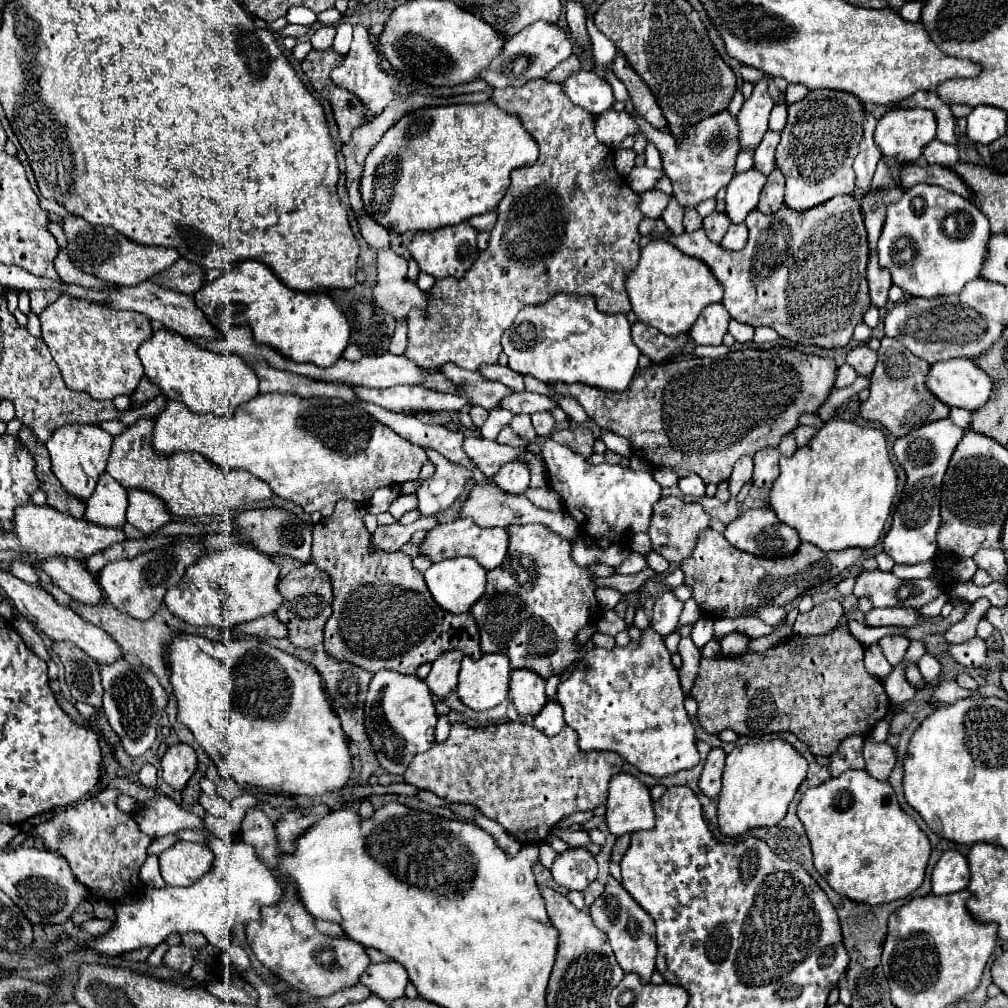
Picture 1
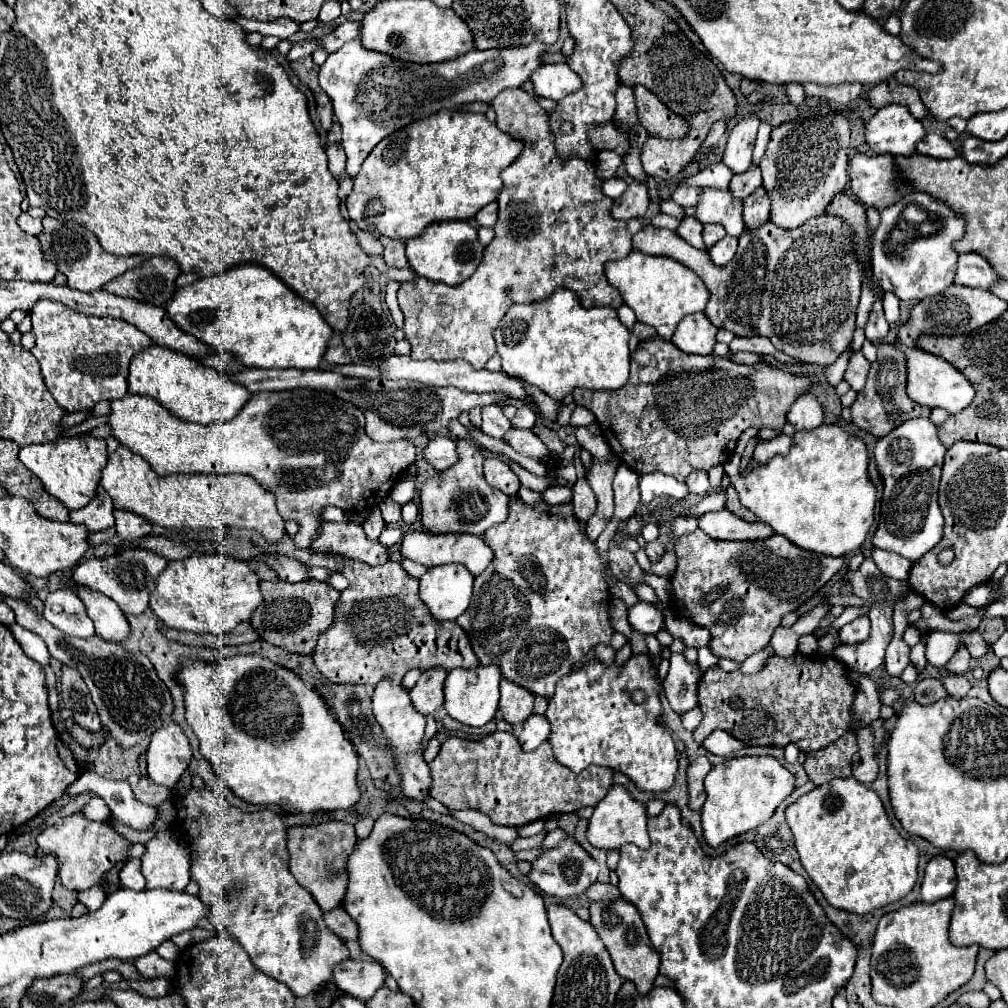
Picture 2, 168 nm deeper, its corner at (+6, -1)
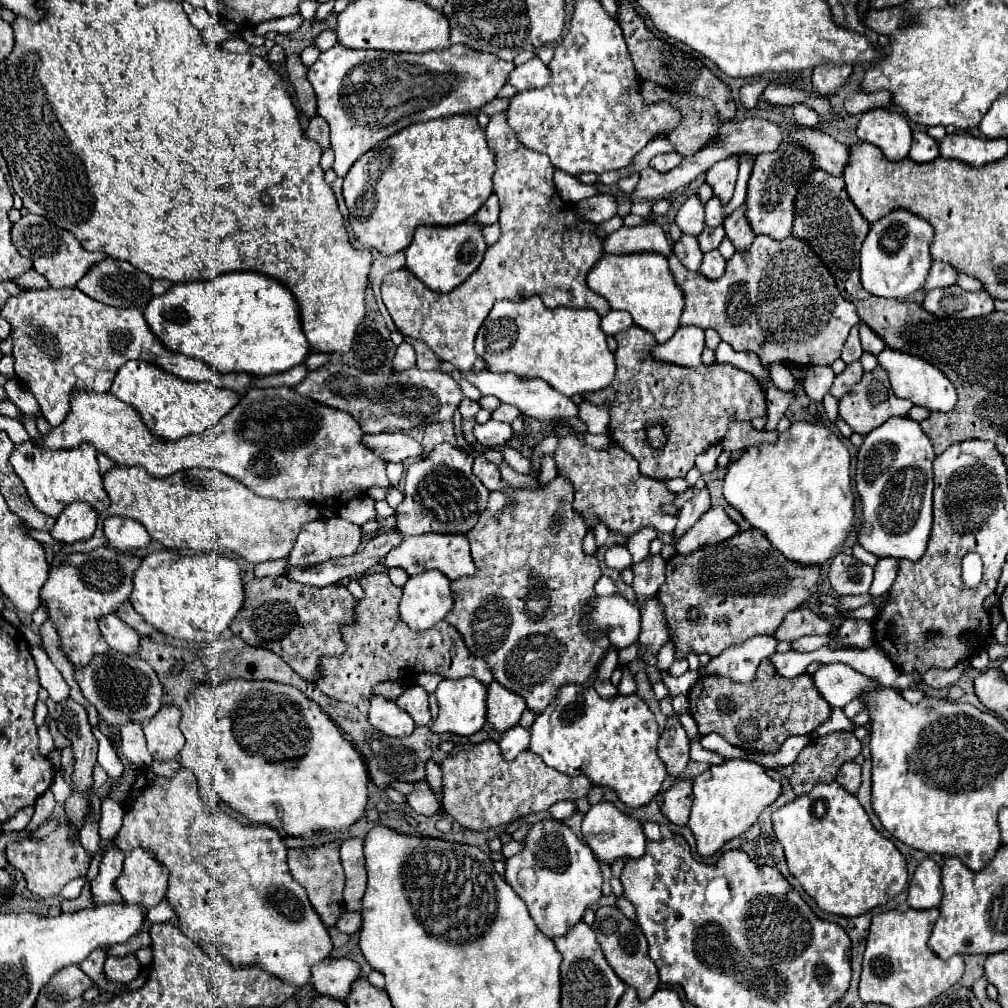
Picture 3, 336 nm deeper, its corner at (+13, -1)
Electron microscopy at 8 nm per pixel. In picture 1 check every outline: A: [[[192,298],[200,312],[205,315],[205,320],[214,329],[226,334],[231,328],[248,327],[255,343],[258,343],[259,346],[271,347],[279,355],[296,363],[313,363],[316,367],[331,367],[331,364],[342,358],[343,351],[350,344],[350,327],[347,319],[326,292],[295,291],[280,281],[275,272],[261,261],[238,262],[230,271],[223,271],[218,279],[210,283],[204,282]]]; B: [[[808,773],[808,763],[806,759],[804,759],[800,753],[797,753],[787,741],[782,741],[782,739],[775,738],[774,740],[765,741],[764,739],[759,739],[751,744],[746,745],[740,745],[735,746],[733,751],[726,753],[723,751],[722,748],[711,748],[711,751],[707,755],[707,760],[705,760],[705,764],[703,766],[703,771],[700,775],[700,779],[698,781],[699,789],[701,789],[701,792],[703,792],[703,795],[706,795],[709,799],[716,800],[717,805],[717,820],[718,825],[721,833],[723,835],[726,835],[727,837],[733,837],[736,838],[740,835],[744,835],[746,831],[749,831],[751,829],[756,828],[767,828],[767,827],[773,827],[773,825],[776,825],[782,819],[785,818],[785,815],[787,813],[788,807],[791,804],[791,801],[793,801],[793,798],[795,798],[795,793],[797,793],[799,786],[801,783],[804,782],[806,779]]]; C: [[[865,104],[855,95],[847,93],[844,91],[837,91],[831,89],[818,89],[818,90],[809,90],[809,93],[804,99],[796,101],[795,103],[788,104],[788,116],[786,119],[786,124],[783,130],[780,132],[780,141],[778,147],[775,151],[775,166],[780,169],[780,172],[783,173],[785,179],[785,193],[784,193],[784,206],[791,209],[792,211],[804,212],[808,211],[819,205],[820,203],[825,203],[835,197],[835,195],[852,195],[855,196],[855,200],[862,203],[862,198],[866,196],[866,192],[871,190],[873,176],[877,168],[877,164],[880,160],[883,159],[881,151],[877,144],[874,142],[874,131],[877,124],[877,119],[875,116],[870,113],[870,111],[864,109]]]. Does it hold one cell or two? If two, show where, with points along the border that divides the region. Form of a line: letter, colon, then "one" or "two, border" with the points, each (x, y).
A: one
B: two, border (727, 753), (721, 774), (721, 787), (716, 799)
C: two, border (864, 109), (862, 134), (858, 152), (853, 159), (855, 185), (852, 194)

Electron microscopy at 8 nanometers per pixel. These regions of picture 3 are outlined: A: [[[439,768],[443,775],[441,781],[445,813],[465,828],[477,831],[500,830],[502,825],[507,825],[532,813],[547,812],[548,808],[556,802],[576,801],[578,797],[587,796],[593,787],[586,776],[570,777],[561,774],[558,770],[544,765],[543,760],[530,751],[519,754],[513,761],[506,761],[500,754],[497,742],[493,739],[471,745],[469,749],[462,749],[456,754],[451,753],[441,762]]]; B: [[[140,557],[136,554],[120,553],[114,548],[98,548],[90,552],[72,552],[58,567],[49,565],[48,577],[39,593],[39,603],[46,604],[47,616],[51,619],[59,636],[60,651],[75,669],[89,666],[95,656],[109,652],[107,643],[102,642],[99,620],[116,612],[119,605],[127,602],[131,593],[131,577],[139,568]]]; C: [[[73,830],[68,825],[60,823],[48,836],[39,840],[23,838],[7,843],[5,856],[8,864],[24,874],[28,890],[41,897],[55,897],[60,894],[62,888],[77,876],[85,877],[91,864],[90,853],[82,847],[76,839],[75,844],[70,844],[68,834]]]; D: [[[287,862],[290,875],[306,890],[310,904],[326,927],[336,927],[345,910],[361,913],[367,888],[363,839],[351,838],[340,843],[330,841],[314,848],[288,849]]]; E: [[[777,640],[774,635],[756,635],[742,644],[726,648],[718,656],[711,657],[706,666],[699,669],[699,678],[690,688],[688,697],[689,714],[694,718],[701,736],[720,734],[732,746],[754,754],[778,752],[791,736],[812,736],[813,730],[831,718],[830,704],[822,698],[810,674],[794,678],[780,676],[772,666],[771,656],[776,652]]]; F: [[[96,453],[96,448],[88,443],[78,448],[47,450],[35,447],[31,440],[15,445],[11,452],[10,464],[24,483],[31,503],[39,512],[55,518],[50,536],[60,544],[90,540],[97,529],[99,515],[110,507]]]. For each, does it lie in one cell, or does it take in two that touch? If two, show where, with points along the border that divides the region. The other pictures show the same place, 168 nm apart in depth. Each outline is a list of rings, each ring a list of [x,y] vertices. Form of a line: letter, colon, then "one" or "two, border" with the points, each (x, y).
A: one
B: one
C: one
D: two, border (340, 842), (340, 863), (344, 872), (342, 896), (345, 909)
E: two, border (768, 659), (765, 657), (757, 665), (754, 676), (745, 682), (718, 674), (699, 677)
F: two, border (98, 515), (87, 503), (73, 501), (55, 518)

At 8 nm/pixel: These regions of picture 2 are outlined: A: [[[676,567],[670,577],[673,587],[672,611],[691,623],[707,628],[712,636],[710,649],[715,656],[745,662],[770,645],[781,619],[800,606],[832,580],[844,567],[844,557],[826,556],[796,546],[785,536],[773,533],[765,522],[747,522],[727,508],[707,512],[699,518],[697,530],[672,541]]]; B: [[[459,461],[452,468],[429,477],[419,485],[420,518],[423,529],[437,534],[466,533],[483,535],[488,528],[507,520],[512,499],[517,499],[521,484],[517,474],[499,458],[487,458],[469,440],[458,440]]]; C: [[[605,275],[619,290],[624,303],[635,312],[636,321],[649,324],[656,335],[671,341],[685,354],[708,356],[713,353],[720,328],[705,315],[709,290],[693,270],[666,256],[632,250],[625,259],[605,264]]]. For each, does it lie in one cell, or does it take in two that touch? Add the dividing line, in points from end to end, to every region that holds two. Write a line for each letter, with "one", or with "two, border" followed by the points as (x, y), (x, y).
A: two, border (697, 527), (709, 536), (722, 540), (762, 539), (774, 533)
B: two, border (485, 459), (483, 462), (485, 480), (490, 485), (503, 491), (511, 499)
C: two, border (703, 311), (687, 314), (676, 325), (676, 330), (672, 334), (671, 340)

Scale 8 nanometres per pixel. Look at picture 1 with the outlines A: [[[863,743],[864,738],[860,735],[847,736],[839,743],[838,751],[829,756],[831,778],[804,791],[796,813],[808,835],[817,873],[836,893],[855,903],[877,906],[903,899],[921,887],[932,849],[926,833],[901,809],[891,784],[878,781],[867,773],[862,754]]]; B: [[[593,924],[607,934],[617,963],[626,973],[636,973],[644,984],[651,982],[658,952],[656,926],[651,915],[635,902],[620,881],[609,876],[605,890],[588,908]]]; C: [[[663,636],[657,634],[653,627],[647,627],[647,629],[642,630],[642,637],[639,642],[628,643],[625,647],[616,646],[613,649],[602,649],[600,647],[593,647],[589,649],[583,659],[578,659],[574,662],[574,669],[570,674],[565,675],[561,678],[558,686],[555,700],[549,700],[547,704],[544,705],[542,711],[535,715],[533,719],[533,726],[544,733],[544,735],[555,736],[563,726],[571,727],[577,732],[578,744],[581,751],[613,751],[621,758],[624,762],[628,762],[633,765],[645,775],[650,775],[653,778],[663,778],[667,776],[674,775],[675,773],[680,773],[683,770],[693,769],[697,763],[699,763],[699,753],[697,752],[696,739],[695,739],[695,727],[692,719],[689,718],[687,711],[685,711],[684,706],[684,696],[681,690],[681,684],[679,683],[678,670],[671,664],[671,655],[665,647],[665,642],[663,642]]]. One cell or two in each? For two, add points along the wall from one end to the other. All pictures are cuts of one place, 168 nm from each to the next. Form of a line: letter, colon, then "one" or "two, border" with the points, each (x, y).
A: two, border (865, 770), (848, 768), (841, 774), (831, 778)
B: one
C: two, border (553, 700), (562, 708), (563, 719), (566, 725)

